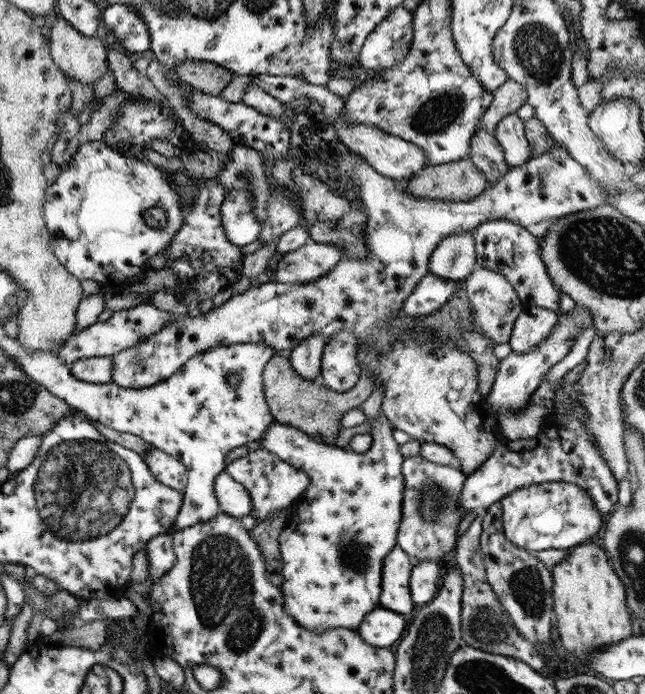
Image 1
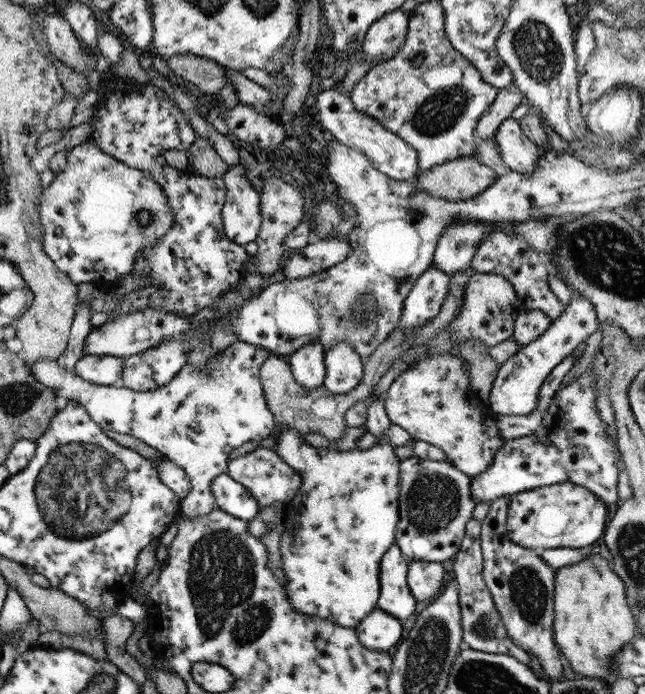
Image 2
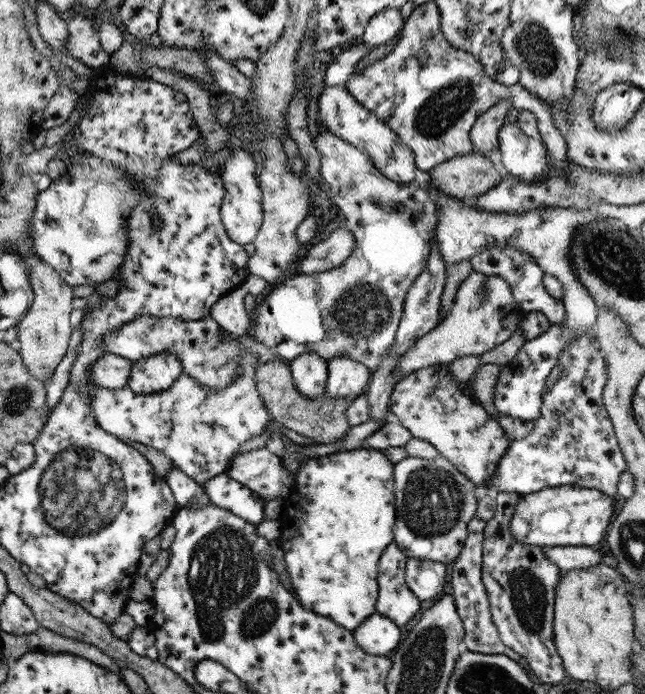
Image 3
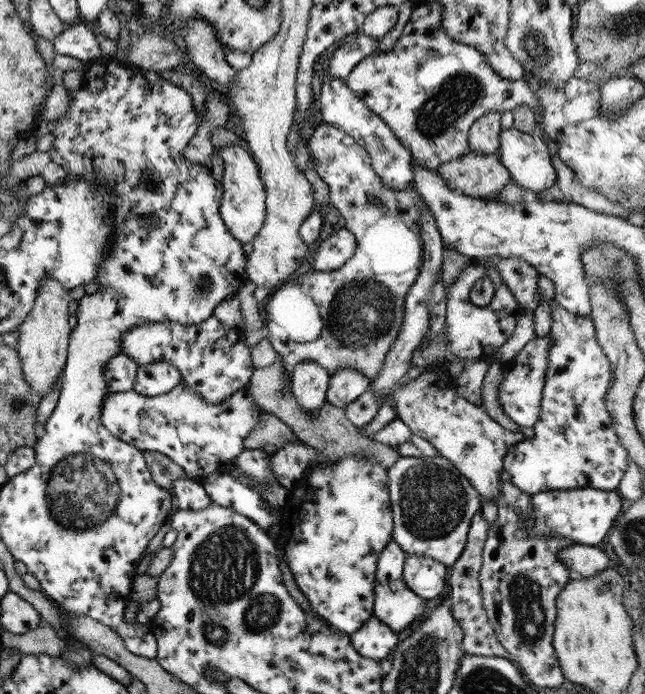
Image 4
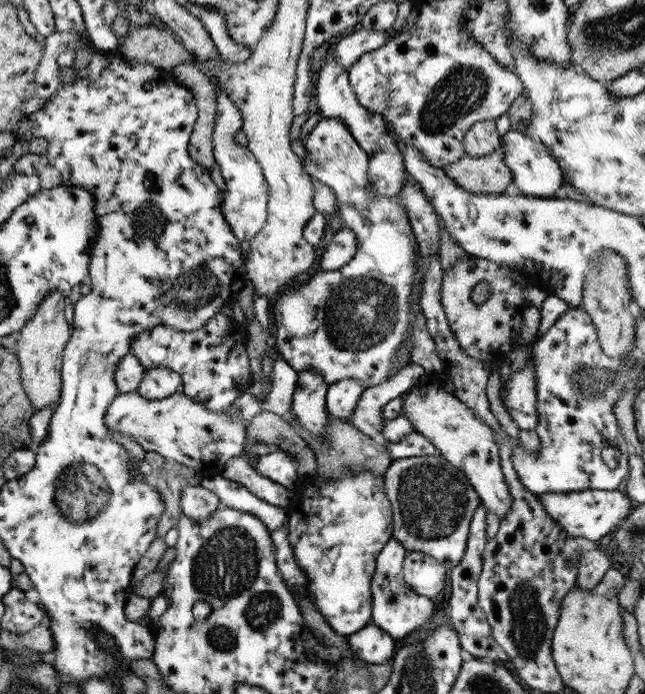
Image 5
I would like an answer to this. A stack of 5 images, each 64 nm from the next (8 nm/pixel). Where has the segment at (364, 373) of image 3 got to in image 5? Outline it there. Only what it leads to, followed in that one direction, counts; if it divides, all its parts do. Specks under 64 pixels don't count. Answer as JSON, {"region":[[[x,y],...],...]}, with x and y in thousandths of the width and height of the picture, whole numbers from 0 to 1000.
{"region":[[[535,545],[509,556],[502,576],[509,599],[543,611],[547,588],[563,562],[557,548],[547,545]]]}

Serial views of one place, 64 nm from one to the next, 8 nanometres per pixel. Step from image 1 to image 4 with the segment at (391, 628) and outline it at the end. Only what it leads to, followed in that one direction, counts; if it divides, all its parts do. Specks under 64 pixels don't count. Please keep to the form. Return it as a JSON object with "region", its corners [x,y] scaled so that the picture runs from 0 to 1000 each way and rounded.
{"region":[[[575,888],[560,905],[543,914],[543,925],[557,945],[591,952],[605,947],[617,927],[616,914],[581,888]]]}

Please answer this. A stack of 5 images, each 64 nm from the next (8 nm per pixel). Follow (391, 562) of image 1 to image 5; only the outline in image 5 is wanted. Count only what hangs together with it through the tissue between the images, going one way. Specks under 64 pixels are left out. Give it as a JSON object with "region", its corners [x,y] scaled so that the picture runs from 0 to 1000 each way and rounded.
{"region":[[[606,774],[592,787],[583,803],[583,816],[574,839],[577,856],[574,893],[584,905],[600,911],[600,915],[606,916],[612,927],[625,922],[628,916],[637,916],[640,911],[650,911],[659,902],[668,901],[668,890],[678,885],[671,862],[653,859],[628,841],[622,827],[628,797],[629,793],[622,782]]]}

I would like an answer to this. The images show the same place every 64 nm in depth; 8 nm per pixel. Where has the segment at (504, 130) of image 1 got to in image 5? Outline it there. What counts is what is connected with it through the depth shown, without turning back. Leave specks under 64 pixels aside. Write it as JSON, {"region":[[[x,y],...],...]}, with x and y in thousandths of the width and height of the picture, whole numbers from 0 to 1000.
{"region":[[[789,187],[774,199],[774,212],[780,218],[780,235],[792,249],[794,262],[811,281],[851,287],[870,268],[873,251],[845,207],[817,199],[811,190]]]}

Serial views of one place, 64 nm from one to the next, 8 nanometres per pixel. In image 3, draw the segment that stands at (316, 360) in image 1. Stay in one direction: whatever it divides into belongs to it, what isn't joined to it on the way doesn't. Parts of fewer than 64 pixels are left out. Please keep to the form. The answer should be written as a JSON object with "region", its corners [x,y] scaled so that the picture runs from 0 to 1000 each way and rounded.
{"region":[[[468,509],[445,526],[454,556],[470,573],[482,576],[482,573],[501,568],[507,548],[507,532],[495,513],[484,509]]]}

